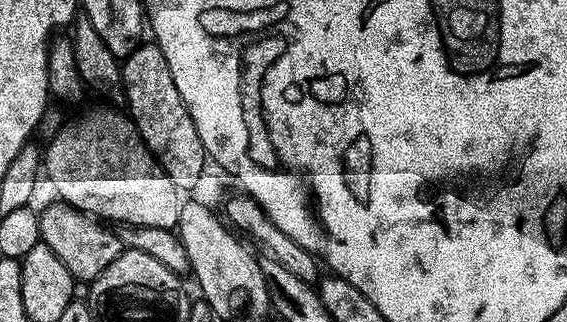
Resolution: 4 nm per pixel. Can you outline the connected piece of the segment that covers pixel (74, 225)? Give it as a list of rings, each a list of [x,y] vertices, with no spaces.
[[[54,202],[39,212],[39,239],[69,270],[69,274],[79,282],[96,280],[102,272],[125,250],[118,234],[104,226],[98,219],[92,218],[72,204]]]

